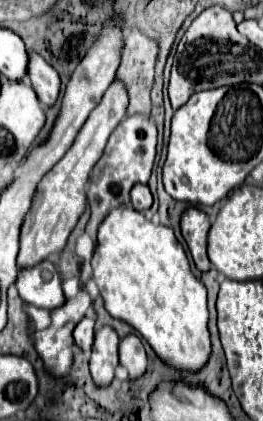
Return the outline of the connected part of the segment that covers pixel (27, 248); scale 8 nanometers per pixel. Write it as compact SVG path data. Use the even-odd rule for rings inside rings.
M115 80L111 88L103 94L101 102L91 110L89 118L85 120L83 128L79 130L73 146L67 150L67 154L57 162L41 180L35 196L29 216L25 216L25 224L21 228L21 250L17 256L17 264L39 264L49 254L59 252L65 248L67 236L75 228L79 216L85 208L85 194L89 184L89 174L97 160L101 158L101 152L117 124L117 120L125 118L129 104L129 94L125 90L125 84L121 80Z

